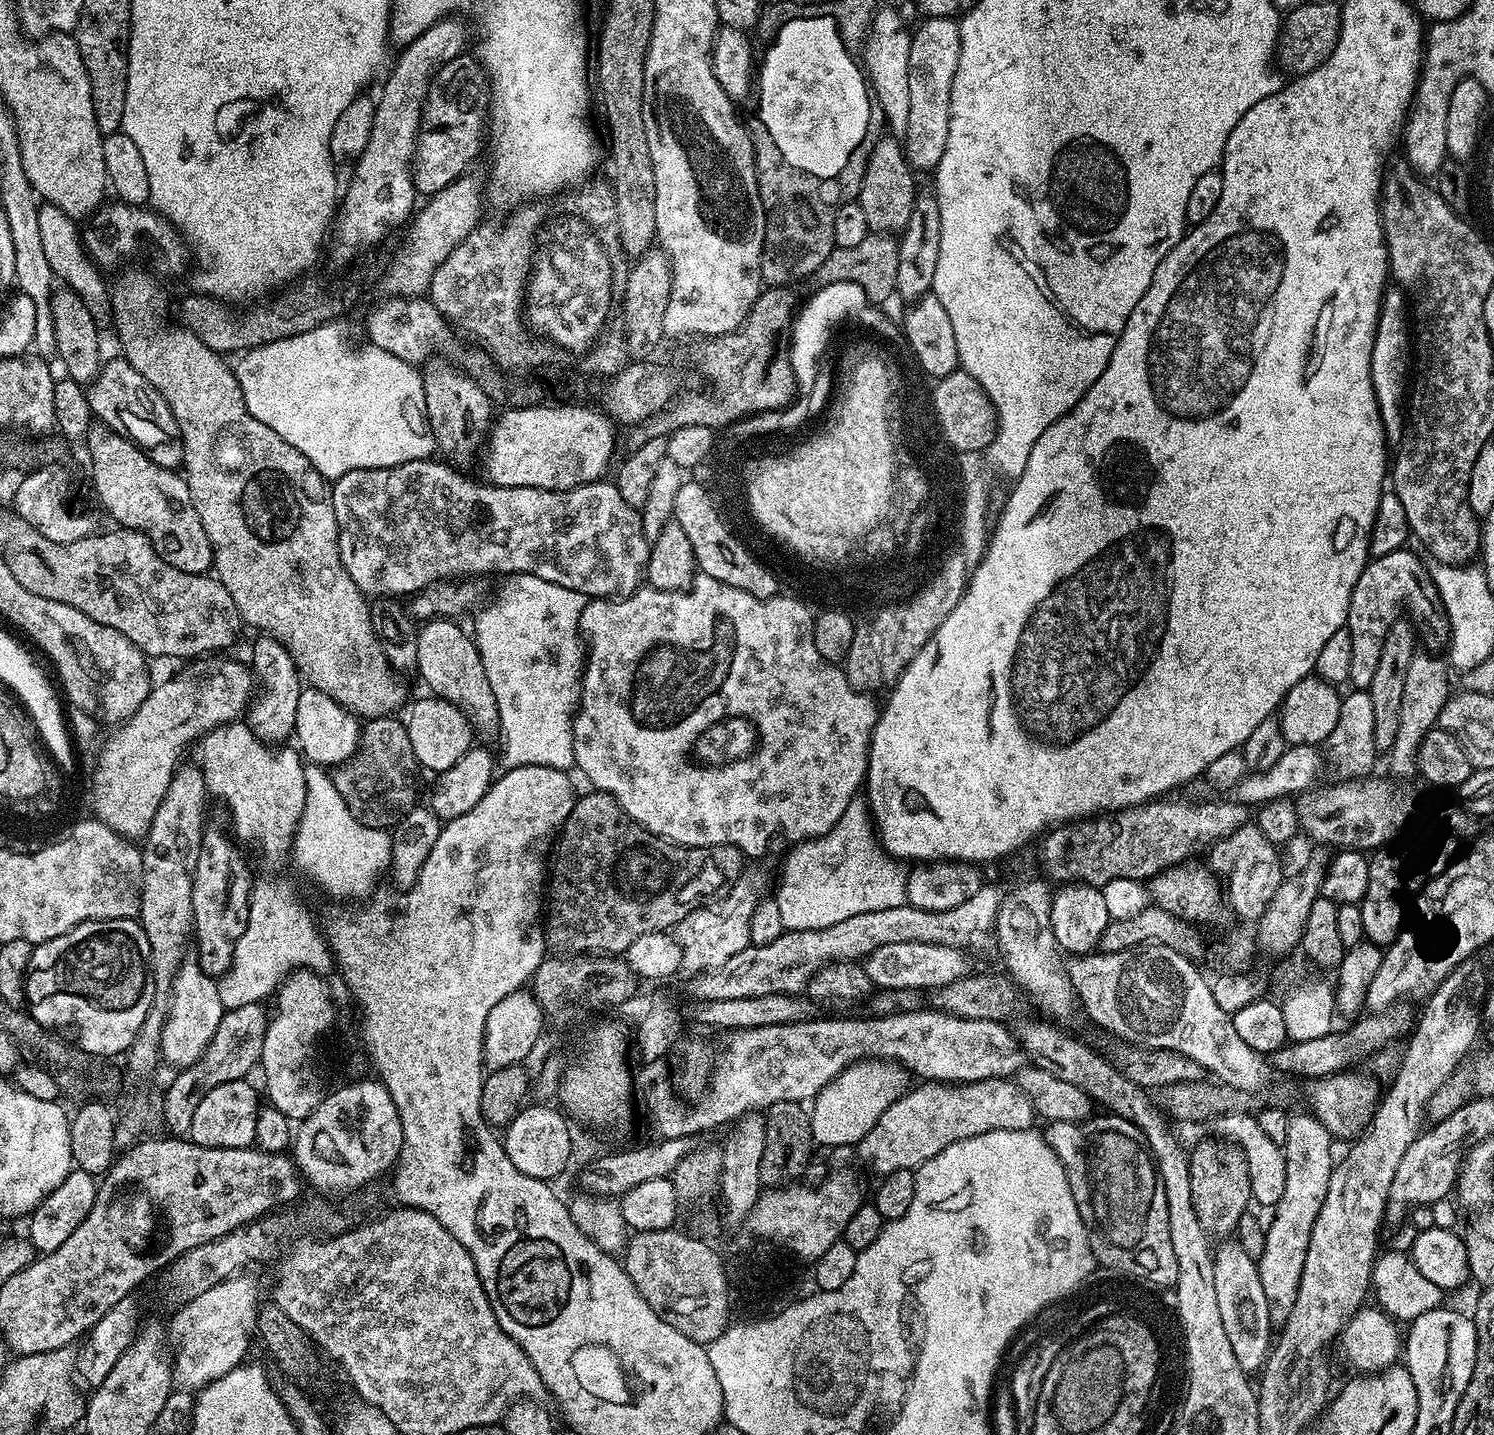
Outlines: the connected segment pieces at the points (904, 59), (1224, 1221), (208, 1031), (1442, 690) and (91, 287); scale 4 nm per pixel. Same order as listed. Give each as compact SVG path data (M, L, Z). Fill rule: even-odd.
M877 7L872 15L872 27L866 33L868 45L864 48L862 64L870 81L870 92L878 108L888 119L891 135L903 137L906 118L910 118L910 82L908 81L908 59L912 32L904 29L904 20L892 8Z
M1223 1138L1204 1140L1188 1159L1190 1198L1194 1198L1194 1214L1209 1237L1228 1238L1235 1233L1238 1218L1253 1203L1248 1163L1242 1150Z
M195 955L185 956L180 969L174 974L172 1001L162 1030L160 1054L163 1063L168 1063L172 1070L183 1070L198 1062L206 1046L210 1046L210 1038L214 1038L218 1022L222 1022L225 1011L222 994L218 994L217 981L201 970L199 959Z
M1420 650L1417 651L1414 662L1410 662L1402 693L1402 710L1398 717L1398 738L1394 738L1394 746L1390 750L1393 772L1391 775L1393 777L1404 778L1400 776L1415 777L1417 775L1418 746L1424 735L1430 729L1437 727L1440 712L1450 695L1450 689L1448 689L1450 668L1443 659L1441 660L1436 656L1431 656L1428 652L1424 652L1424 650Z
M44 202L38 208L39 233L42 234L43 250L46 250L46 262L50 262L53 273L65 280L67 287L90 310L97 325L109 323L112 316L112 292L110 284L104 281L105 273L99 264L88 254L84 246L81 231L77 228L77 221L68 216L58 206ZM104 275L104 276L103 276Z

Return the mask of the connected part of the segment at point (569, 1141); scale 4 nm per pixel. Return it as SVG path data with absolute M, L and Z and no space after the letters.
M536 1102L533 1108L521 1107L516 1116L506 1125L502 1132L502 1143L506 1154L510 1154L510 1162L522 1170L522 1174L530 1174L530 1178L555 1181L555 1176L568 1164L568 1158L574 1154L574 1132L568 1129L569 1121L563 1111L555 1112L547 1108L547 1103Z

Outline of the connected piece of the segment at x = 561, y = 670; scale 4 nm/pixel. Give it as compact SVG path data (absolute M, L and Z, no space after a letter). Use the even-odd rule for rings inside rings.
M516 574L509 580L512 581L497 594L496 600L485 603L475 613L474 631L486 678L490 678L490 690L494 690L494 702L498 702L505 765L517 768L520 764L533 764L568 770L574 764L572 718L580 703L580 684L586 663L586 648L580 635L580 615L586 598L580 592L566 590L566 586L546 582L546 578Z

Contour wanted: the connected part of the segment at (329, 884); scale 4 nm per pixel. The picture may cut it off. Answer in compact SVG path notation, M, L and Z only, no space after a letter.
M308 766L304 773L306 806L292 840L291 859L332 898L340 902L359 901L377 887L380 871L391 865L391 835L382 828L362 826L362 822L350 814L342 794L338 794L338 786L334 786L331 775L323 767Z

